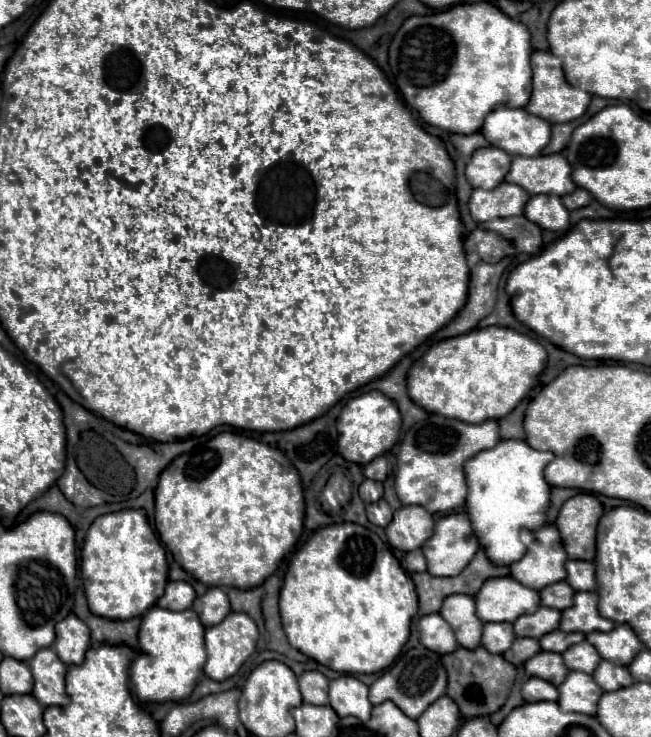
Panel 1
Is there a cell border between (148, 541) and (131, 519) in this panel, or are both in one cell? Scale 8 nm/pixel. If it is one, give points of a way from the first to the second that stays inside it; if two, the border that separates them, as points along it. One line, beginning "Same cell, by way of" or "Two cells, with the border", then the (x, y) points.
Same cell, by way of (130, 539)

